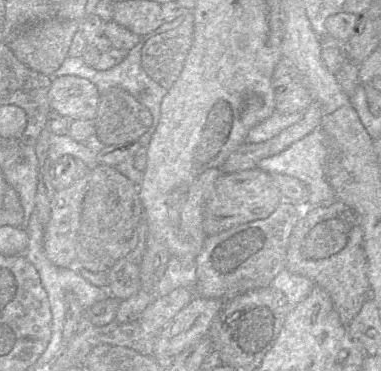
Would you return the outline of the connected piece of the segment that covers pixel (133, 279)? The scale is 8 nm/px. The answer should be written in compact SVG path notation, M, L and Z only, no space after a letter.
M123 257L109 269L108 281L107 291L110 295L125 300L137 293L141 287L140 266Z

